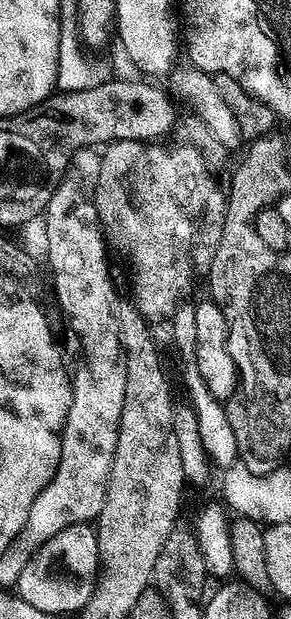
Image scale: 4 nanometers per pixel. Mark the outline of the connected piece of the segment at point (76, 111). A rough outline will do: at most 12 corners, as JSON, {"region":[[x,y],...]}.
{"region":[[152,81],[49,95],[69,151],[161,140],[179,110]]}

